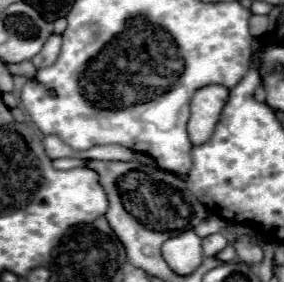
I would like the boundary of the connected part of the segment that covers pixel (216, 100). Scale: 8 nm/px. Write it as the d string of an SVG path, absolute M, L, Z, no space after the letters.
M207 85L195 91L191 99L191 117L187 123L187 133L193 145L201 145L211 137L227 95L229 89L223 85Z

